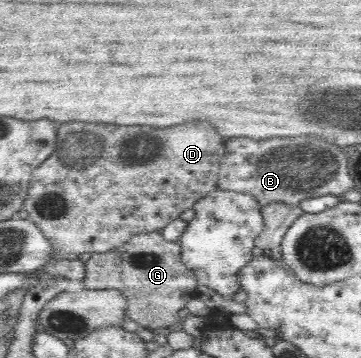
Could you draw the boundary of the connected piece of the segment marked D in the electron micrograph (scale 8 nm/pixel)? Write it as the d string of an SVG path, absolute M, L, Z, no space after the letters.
M202 120L186 122L172 128L150 128L150 126L116 126L116 124L90 124L90 122L70 122L57 126L58 145L56 151L30 176L30 189L24 202L23 209L28 212L28 219L32 221L43 235L50 241L53 248L54 261L63 259L66 254L82 254L106 252L123 245L131 236L159 231L169 222L180 219L180 214L204 199L212 190L216 190L219 174L219 152L223 138L218 138L214 126Z

